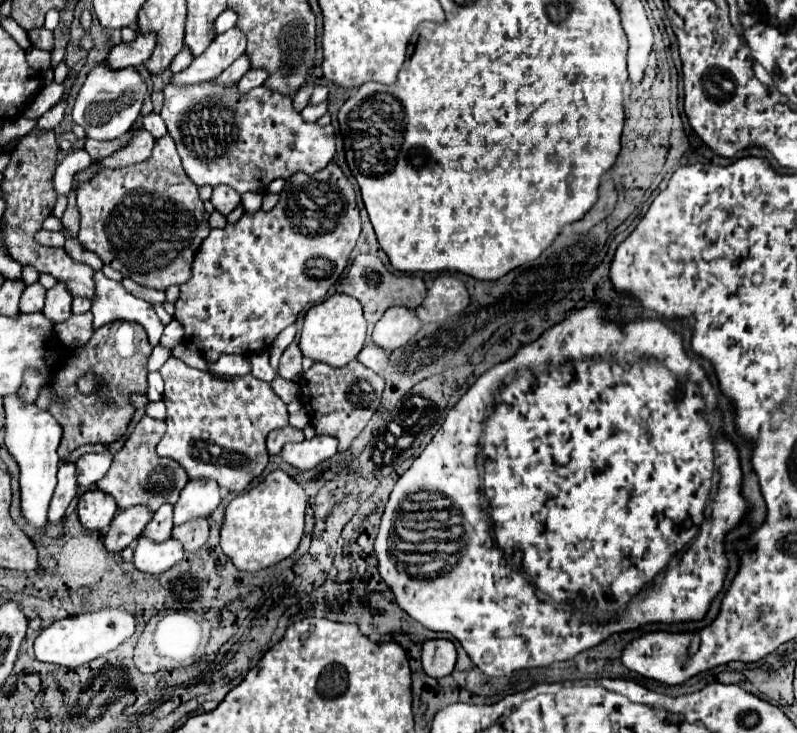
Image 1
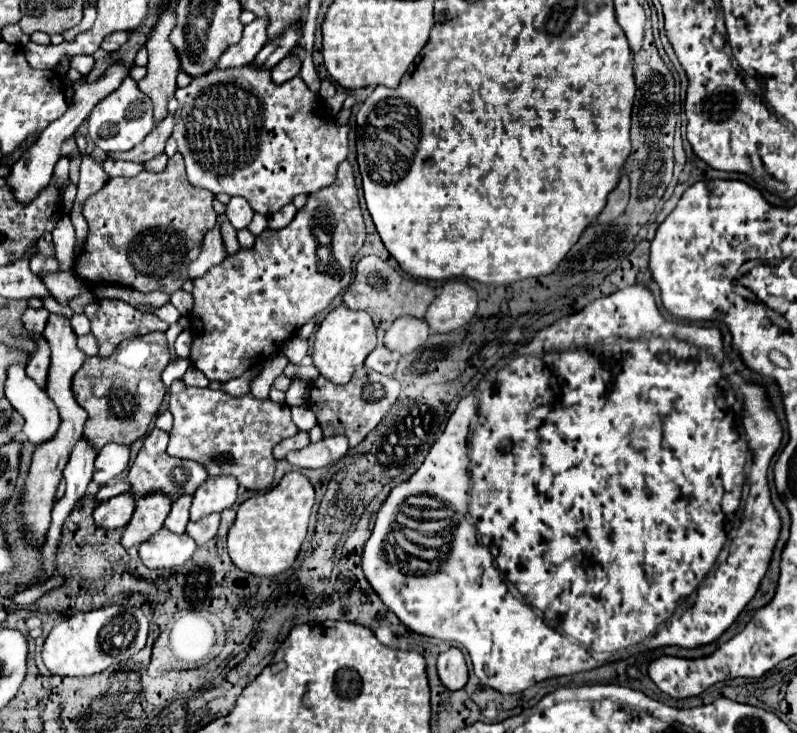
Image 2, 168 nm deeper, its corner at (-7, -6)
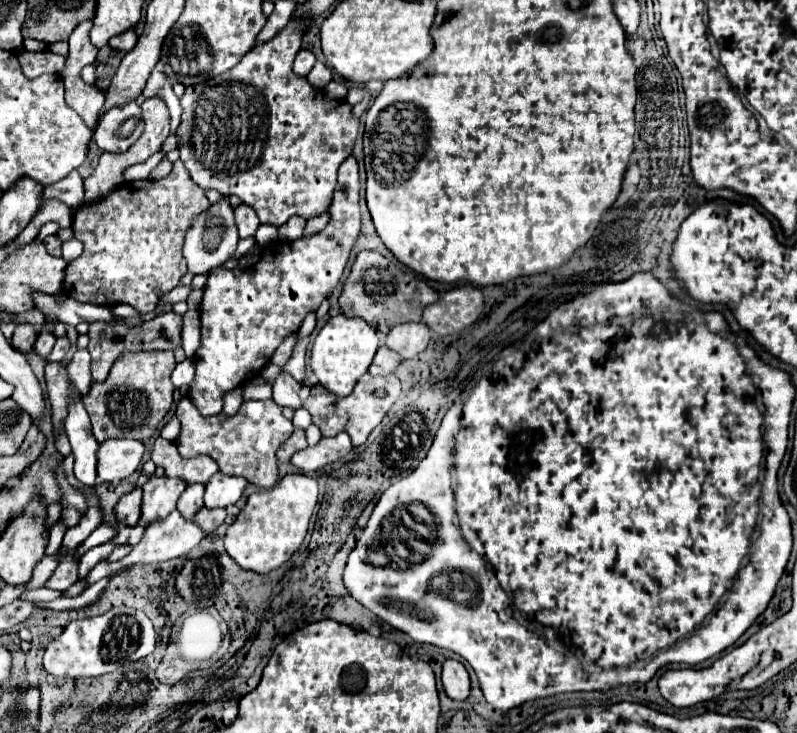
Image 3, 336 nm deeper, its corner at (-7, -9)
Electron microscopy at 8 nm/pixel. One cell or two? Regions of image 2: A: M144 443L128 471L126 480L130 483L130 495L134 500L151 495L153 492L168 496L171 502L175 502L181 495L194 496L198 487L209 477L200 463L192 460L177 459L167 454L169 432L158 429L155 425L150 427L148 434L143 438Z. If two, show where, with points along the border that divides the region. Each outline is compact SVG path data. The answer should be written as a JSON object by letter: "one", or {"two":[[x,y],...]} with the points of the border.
{"A":"one"}

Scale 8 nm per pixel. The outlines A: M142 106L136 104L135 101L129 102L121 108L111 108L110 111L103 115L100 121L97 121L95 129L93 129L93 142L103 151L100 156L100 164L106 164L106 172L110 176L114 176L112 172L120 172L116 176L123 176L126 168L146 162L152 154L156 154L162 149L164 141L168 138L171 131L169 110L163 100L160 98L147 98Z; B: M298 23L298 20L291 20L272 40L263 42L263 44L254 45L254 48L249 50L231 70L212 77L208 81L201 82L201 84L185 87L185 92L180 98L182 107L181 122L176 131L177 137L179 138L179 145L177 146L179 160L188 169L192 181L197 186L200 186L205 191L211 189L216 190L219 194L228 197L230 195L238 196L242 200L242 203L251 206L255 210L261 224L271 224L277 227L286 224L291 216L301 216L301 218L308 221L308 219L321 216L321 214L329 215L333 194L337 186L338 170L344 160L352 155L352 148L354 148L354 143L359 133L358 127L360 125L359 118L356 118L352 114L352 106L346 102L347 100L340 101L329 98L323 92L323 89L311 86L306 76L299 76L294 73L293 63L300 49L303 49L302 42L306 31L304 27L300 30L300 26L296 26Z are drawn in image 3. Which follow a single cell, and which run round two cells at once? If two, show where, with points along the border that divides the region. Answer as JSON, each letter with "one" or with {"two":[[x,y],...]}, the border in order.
{"A":{"two":[[141,106],[143,130],[137,140],[123,152],[103,152]]},"B":"one"}

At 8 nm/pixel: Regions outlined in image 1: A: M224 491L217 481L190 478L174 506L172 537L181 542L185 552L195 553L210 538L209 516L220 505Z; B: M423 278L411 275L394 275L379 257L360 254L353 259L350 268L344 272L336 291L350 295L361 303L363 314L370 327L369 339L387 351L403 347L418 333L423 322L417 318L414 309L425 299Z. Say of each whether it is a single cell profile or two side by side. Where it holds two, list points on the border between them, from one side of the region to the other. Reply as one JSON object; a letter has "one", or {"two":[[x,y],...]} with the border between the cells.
{"A":{"two":[[208,519],[202,516],[194,517],[181,524],[174,525]]},"B":{"two":[[413,310],[404,305],[394,305],[370,327]]}}

